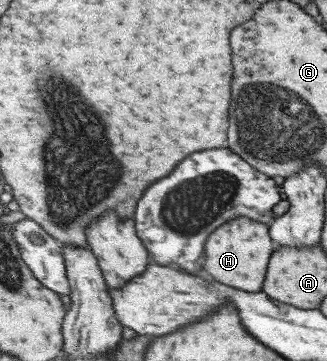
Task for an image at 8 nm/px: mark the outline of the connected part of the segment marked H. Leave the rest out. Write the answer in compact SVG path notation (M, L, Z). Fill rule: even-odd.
M240 216L218 226L206 239L206 253L202 259L203 274L209 278L246 292L262 290L268 263L278 244L270 238L270 226Z

